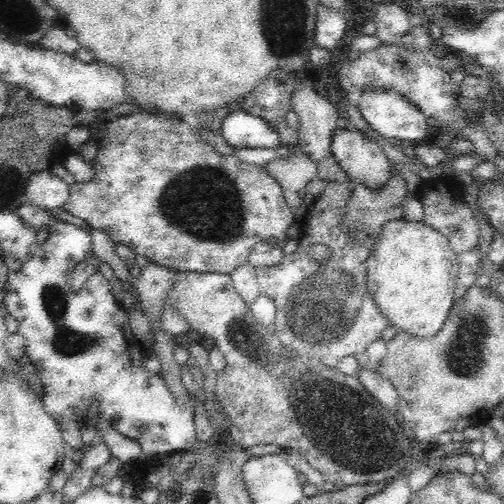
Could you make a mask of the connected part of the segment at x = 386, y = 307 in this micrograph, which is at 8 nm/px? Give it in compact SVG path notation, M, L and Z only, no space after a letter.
M403 218L391 220L384 224L380 236L375 239L365 265L368 293L389 326L394 326L397 331L406 332L417 338L430 338L440 332L451 307L455 304L454 290L459 276L457 254L452 250L449 240L442 232L432 228L423 220L418 222Z

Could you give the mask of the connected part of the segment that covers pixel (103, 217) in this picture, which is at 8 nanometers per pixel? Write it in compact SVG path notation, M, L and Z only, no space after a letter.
M144 109L116 116L106 122L106 131L101 138L97 139L97 145L97 155L91 161L94 167L94 176L88 182L71 184L68 202L61 207L84 222L88 222L91 228L106 231L116 244L129 246L135 254L146 256L153 264L166 266L172 271L216 272L230 275L238 266L249 262L251 250L256 243L269 240L278 242L288 240L286 230L296 222L295 215L284 198L280 183L268 174L265 167L242 162L234 154L222 155L214 151L214 148L200 137L197 130L192 130L186 122L182 122L176 116L168 116L158 111L145 111Z

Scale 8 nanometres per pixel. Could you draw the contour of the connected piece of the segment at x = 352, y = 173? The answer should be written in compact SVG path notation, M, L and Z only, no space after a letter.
M351 126L338 128L331 142L331 154L348 178L372 190L382 188L391 179L393 165L383 153L383 147Z

